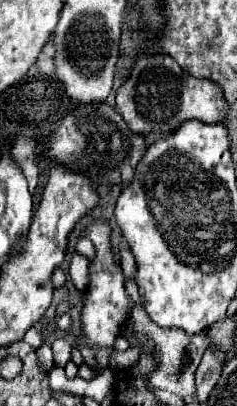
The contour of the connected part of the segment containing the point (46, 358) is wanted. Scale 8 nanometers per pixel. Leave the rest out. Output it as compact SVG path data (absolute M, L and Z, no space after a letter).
M41 344L41 346L37 348L37 362L39 362L39 366L41 366L41 370L43 370L43 372L49 372L49 370L53 368L51 346L47 346L47 344Z

